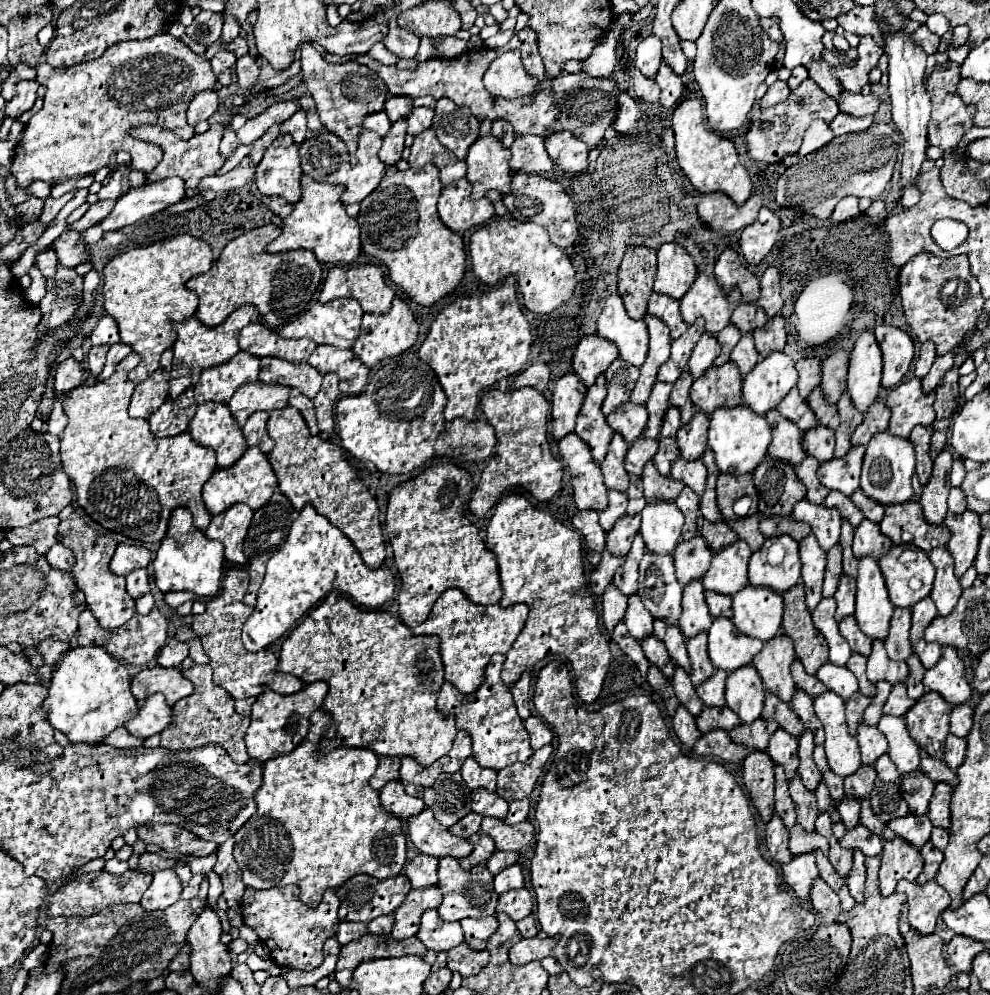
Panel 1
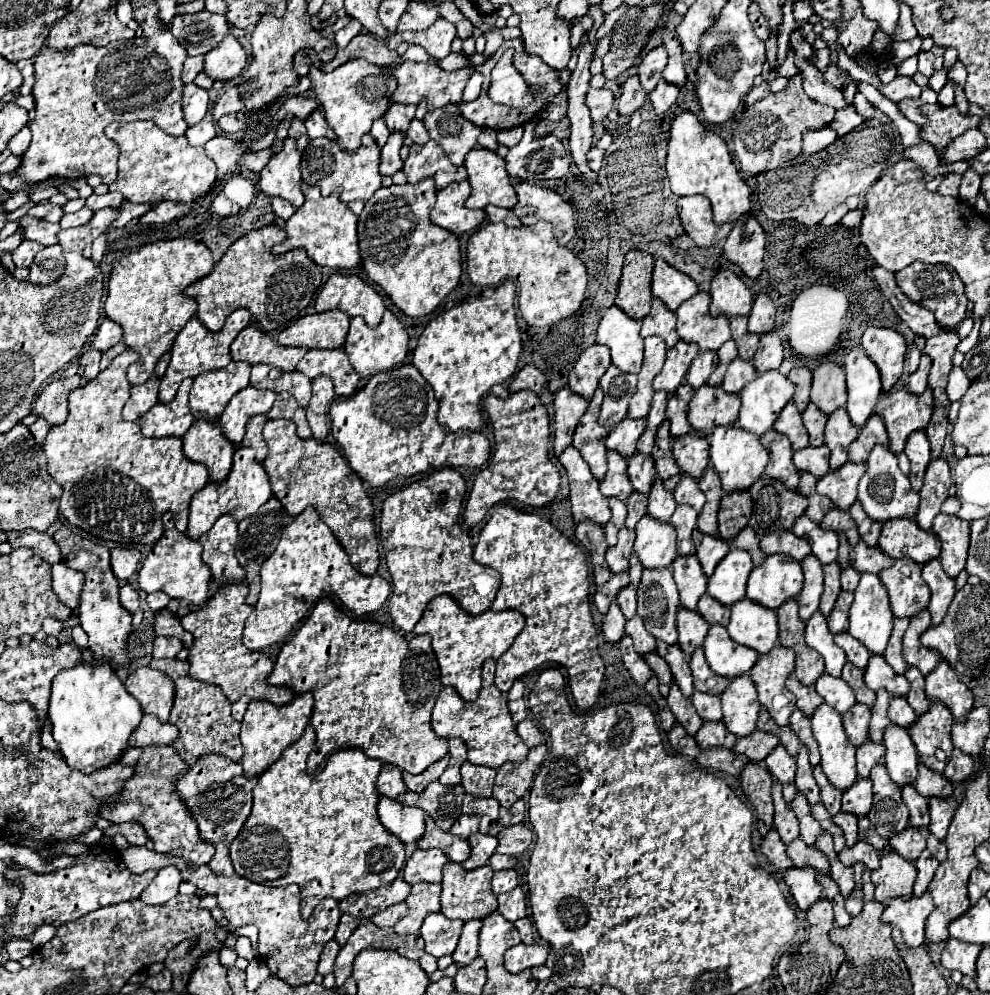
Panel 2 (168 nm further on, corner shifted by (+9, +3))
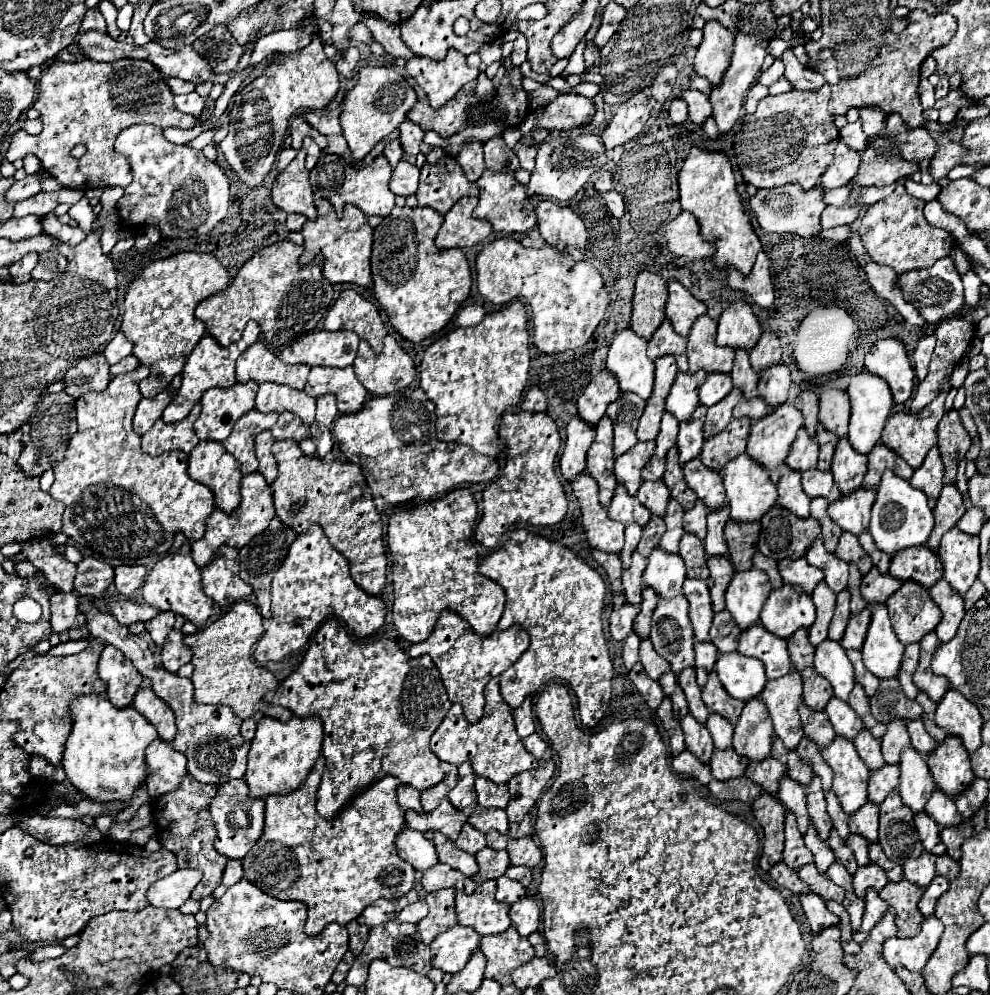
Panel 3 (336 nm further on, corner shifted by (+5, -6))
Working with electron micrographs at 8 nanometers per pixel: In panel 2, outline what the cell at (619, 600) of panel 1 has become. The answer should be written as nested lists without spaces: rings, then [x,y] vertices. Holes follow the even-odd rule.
[[[611,602],[609,606],[609,612],[603,616],[603,624],[601,624],[601,630],[603,630],[603,636],[607,642],[619,642],[621,636],[625,634],[625,616],[619,608],[617,602]]]

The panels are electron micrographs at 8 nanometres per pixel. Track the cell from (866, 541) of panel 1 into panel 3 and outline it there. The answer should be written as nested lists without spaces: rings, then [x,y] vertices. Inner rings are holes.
[[[873,567],[869,571],[869,575],[863,577],[861,583],[861,595],[867,601],[867,605],[873,603],[885,603],[899,587],[903,585],[903,581],[893,579],[891,575],[881,575],[877,567]]]

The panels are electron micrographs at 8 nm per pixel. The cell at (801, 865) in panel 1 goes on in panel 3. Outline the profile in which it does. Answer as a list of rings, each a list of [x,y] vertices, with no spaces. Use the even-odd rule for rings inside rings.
[[[807,893],[807,895],[799,895],[799,899],[801,899],[803,911],[805,911],[807,919],[809,919],[809,925],[811,925],[813,935],[821,933],[821,931],[827,929],[827,927],[839,925],[839,917],[833,915],[831,911],[827,911],[825,901],[823,901],[819,895]]]

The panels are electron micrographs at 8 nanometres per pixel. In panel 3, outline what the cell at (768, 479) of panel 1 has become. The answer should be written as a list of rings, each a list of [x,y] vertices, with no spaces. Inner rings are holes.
[[[773,507],[761,519],[759,551],[775,561],[801,559],[819,535],[821,527],[815,519],[797,519],[791,511]]]

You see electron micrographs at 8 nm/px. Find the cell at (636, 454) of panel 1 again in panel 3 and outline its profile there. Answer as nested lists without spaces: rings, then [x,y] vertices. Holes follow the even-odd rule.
[[[643,481],[643,483],[641,483],[641,491],[637,493],[637,499],[639,499],[641,505],[647,507],[653,515],[665,517],[667,503],[669,503],[669,491],[667,491],[667,487],[665,487],[663,481],[657,481],[657,483]]]

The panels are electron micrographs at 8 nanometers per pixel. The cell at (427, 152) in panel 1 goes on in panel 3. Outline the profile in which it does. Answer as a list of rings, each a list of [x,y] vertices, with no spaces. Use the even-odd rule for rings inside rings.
[[[445,155],[435,165],[425,163],[425,167],[421,169],[421,183],[417,191],[419,207],[429,205],[429,197],[433,197],[435,209],[439,213],[447,213],[463,195],[479,195],[479,189],[465,177],[463,169],[451,155]],[[423,197],[427,197],[425,205]]]

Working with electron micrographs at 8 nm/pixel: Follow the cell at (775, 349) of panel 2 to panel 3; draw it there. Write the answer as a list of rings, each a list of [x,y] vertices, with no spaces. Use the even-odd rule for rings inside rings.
[[[785,365],[771,367],[771,371],[765,371],[765,375],[759,377],[759,397],[765,399],[765,403],[775,409],[783,403],[787,403],[789,397],[789,385],[791,385],[791,373]]]

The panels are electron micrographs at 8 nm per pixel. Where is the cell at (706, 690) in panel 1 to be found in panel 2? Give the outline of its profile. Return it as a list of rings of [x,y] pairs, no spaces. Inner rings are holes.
[[[695,690],[693,696],[691,696],[691,702],[693,702],[697,714],[703,720],[721,720],[721,702],[719,702],[719,696],[703,694],[703,692]]]

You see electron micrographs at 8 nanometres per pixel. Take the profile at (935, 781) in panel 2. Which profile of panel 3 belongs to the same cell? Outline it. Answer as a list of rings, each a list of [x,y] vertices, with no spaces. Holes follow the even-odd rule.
[[[939,789],[933,791],[933,795],[931,795],[925,811],[941,827],[957,827],[963,821],[961,815],[959,815],[959,811],[957,811],[957,807],[955,807],[955,803],[953,803],[953,799],[949,799]]]

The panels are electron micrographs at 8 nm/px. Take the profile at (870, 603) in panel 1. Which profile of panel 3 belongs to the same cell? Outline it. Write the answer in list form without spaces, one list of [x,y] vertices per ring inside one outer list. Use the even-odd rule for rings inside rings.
[[[869,607],[873,619],[863,645],[863,663],[879,679],[891,679],[899,675],[905,645],[897,643],[893,627],[887,615],[887,607]]]

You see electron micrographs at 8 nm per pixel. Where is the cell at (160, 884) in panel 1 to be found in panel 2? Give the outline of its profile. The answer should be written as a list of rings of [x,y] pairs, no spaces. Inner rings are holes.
[[[167,866],[167,868],[161,868],[157,872],[157,876],[153,878],[153,882],[141,892],[141,900],[145,904],[165,904],[167,900],[171,900],[179,890],[179,884],[181,884],[181,874],[177,874],[175,866]]]

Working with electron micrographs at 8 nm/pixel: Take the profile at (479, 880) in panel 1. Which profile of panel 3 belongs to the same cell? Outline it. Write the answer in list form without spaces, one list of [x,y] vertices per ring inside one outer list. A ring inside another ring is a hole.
[[[495,881],[481,883],[481,891],[473,895],[465,895],[457,891],[455,905],[457,905],[457,919],[461,925],[473,927],[479,935],[497,935],[503,933],[509,925],[509,907],[495,899]]]

